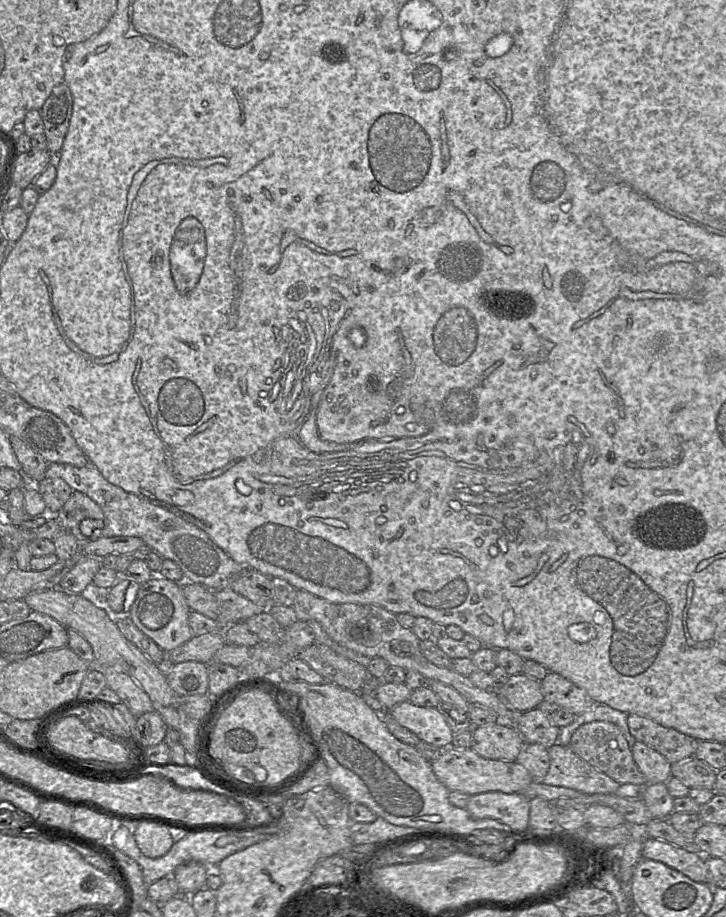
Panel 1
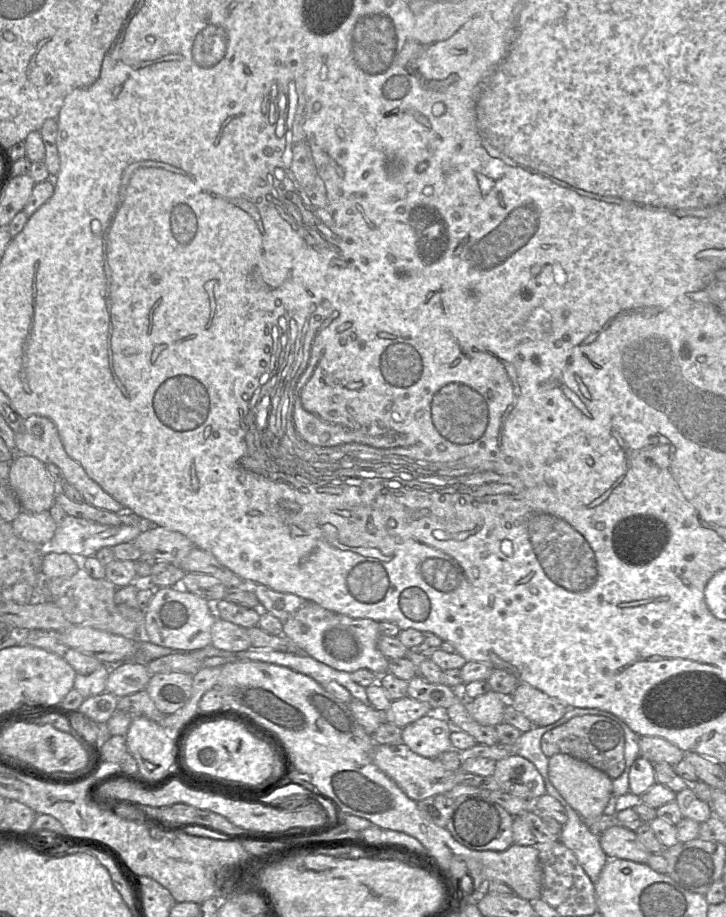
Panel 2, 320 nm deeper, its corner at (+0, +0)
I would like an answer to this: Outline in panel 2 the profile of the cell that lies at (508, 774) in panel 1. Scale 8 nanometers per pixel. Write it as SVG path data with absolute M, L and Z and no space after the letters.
M376 744L374 763L391 778L400 789L416 802L430 796L444 794L456 786L456 772L445 769L436 759L413 752L406 744Z

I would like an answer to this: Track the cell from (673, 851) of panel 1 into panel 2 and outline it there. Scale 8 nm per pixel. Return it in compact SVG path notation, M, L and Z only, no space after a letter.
M621 825L613 826L599 835L599 841L609 859L647 864L650 852L639 841L635 831Z

